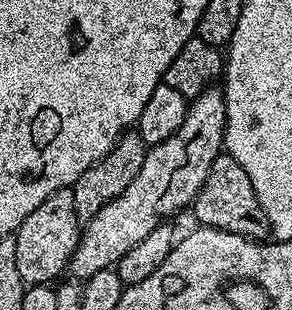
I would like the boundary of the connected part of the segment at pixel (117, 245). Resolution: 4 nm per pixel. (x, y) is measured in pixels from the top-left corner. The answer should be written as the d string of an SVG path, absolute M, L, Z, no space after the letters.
M207 86L190 100L185 121L181 121L181 127L171 137L165 137L165 141L154 144L148 150L145 161L141 165L141 173L137 173L137 177L129 181L129 189L113 197L109 205L102 207L92 219L86 220L77 249L73 249L71 260L67 262L65 270L72 280L86 281L89 277L93 277L93 273L101 273L101 269L114 268L119 259L125 257L125 253L129 253L129 249L145 241L145 237L149 237L149 233L153 233L153 229L157 229L160 223L170 220L172 218L170 215L177 214L182 207L190 208L194 204L199 191L205 185L205 177L209 177L209 169L213 161L225 147L223 132L227 130L227 96L224 88L217 86Z

